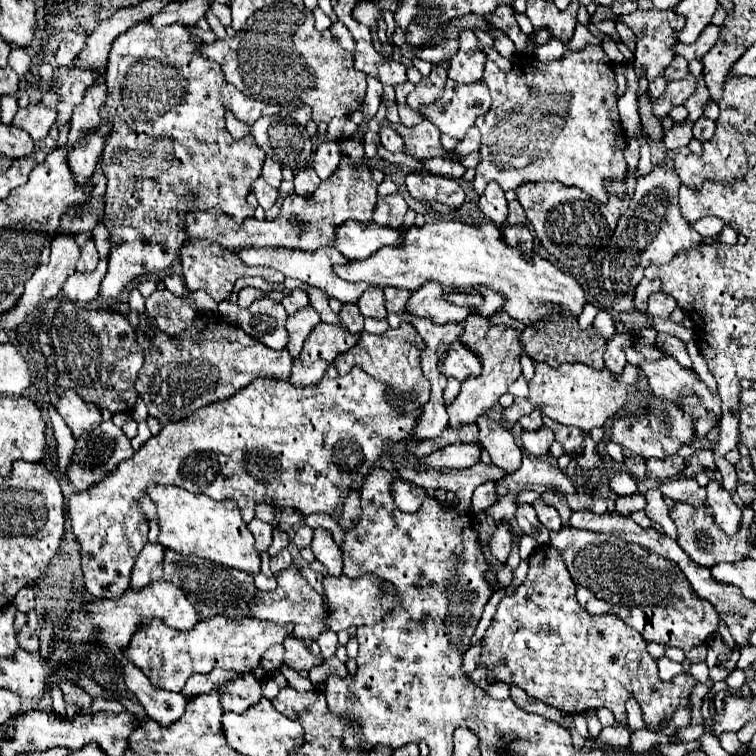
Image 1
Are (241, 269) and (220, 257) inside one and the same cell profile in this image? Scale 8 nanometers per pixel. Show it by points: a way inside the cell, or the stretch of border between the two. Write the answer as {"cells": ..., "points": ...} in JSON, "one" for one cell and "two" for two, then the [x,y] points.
{"cells":"one","points":[[228,265]]}

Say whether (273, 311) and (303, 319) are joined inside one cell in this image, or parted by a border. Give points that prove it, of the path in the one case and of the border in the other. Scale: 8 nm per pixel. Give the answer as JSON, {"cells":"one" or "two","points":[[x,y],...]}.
{"cells":"two","points":[[287,347],[289,334],[286,328],[286,324],[289,316]]}

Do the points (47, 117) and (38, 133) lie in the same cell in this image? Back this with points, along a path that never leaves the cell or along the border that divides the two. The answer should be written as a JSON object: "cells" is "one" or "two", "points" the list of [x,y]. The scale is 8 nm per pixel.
{"cells":"one","points":[[44,125]]}

